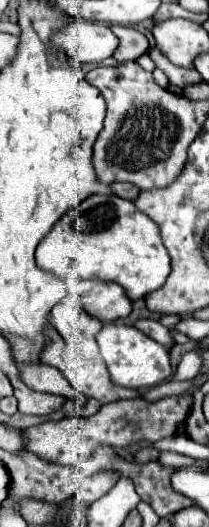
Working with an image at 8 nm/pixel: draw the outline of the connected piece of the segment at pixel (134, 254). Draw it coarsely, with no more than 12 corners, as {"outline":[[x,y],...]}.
{"outline":[[88,196],[36,264],[62,280],[158,290],[170,256],[134,202]]}

